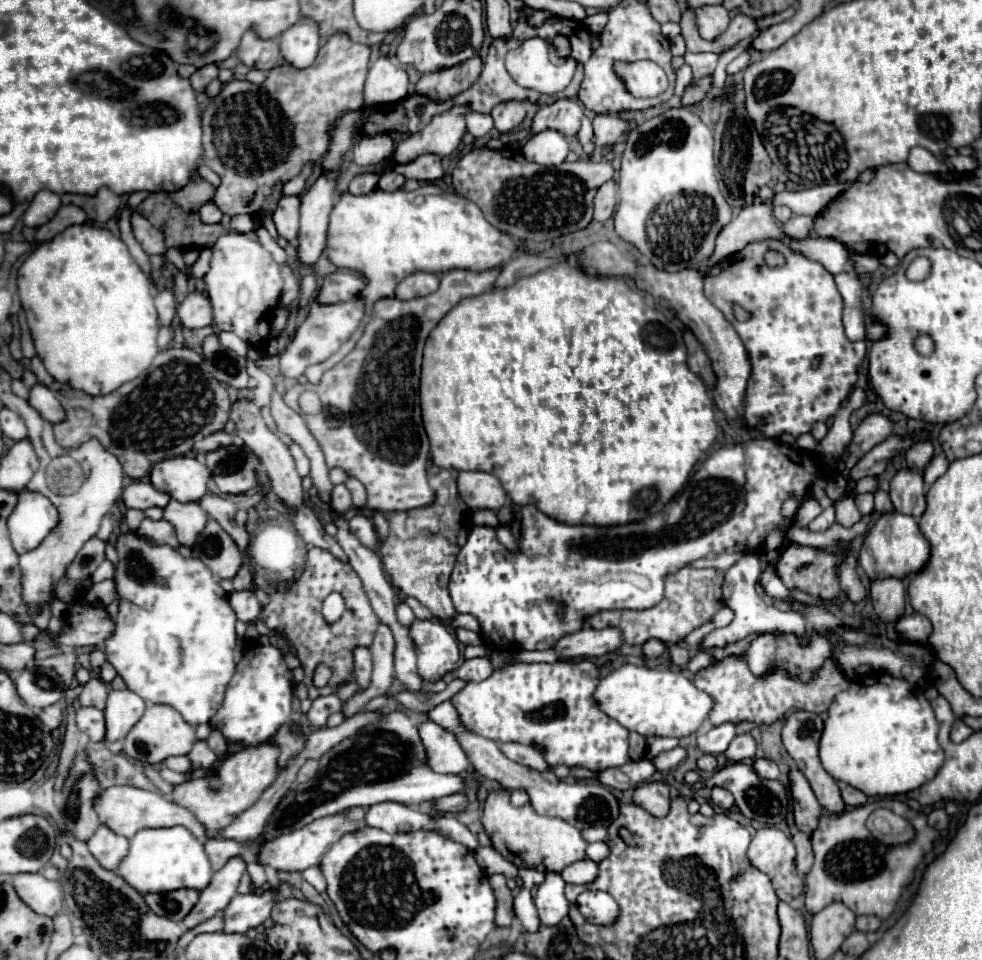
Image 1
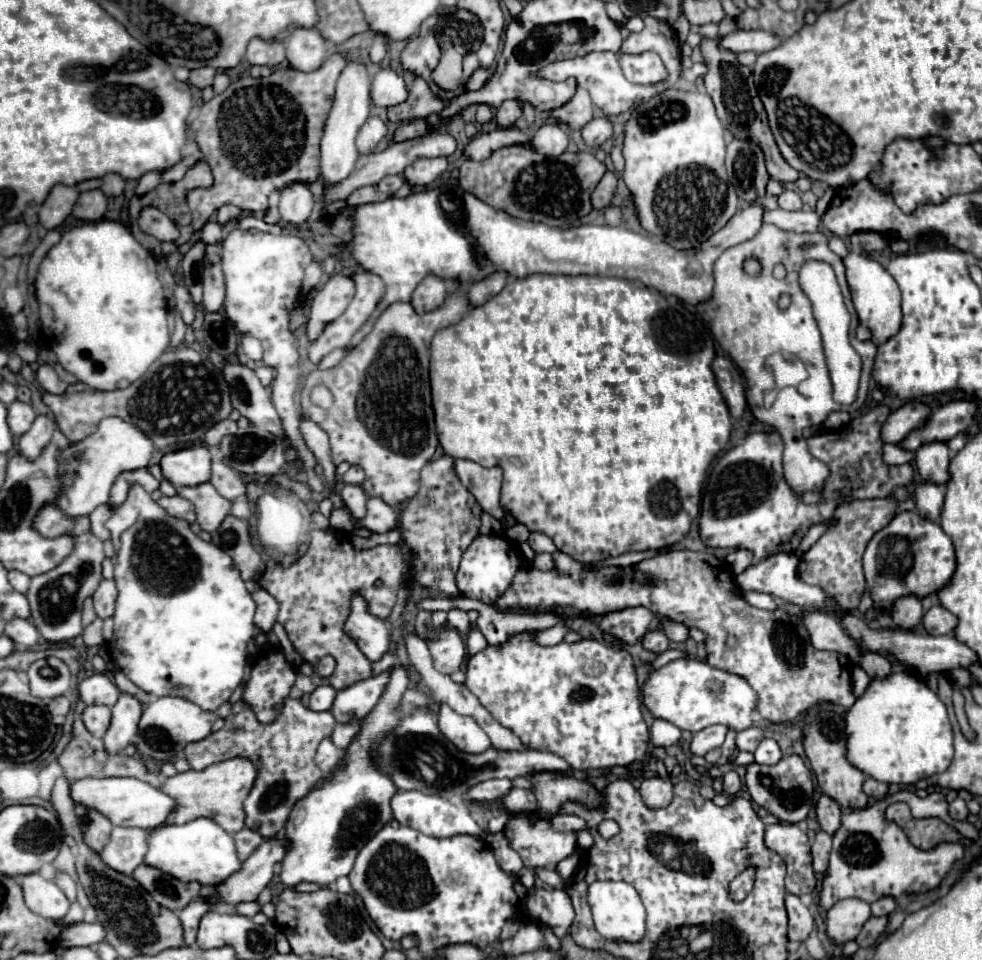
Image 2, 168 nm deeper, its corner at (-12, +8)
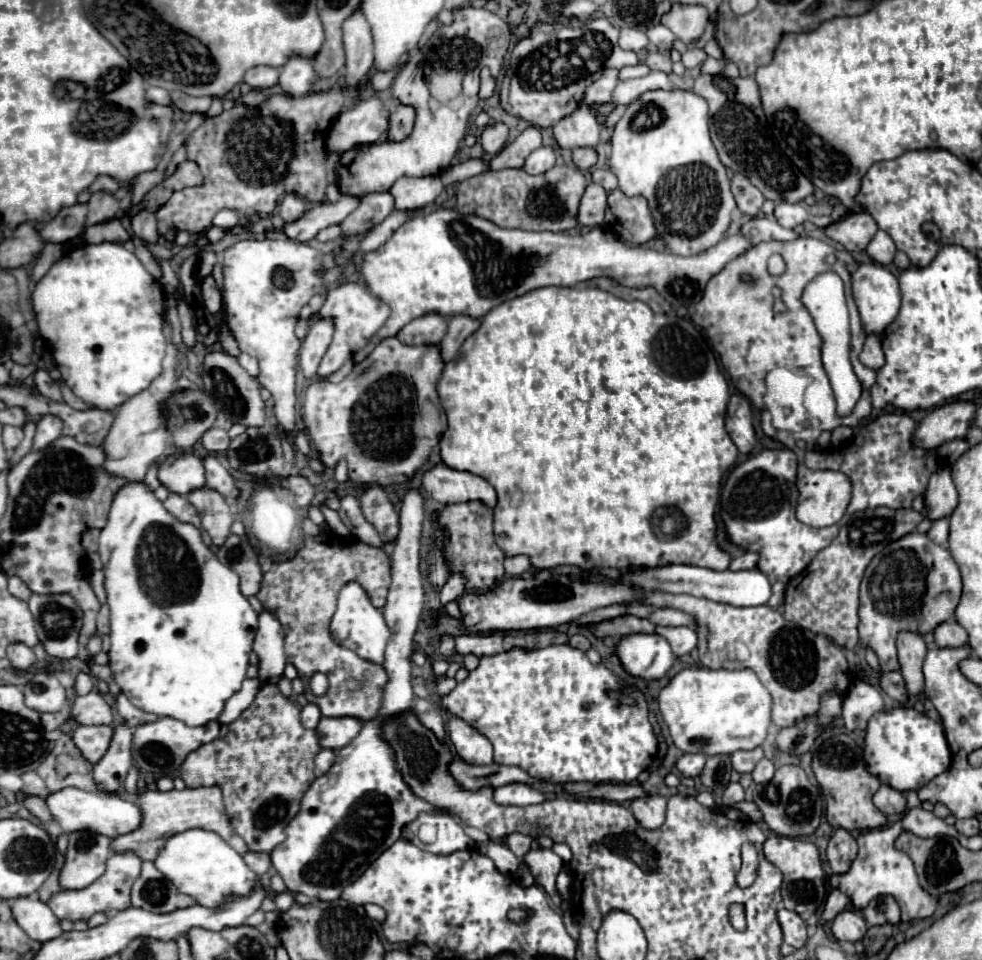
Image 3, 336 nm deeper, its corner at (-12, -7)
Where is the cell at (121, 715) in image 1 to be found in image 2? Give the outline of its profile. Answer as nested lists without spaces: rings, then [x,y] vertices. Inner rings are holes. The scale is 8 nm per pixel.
[[[121,694],[111,710],[113,718],[107,734],[103,736],[103,744],[107,752],[121,754],[131,744],[131,738],[137,734],[137,724],[143,714],[143,704],[135,700],[131,694]]]

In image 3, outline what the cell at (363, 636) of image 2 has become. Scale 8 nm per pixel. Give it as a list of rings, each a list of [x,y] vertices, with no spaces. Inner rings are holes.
[[[349,583],[343,587],[343,591],[339,593],[339,603],[337,603],[337,611],[333,615],[331,621],[331,635],[335,639],[335,643],[355,651],[359,657],[383,665],[385,661],[385,647],[389,641],[389,627],[383,619],[383,613],[379,609],[375,609],[367,597],[367,593],[357,585],[357,583]]]

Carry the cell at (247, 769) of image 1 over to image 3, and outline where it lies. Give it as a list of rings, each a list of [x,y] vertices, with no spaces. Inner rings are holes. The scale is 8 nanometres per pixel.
[[[219,785],[213,787],[195,787],[189,789],[185,787],[183,791],[145,791],[141,795],[139,801],[141,811],[145,811],[145,827],[141,827],[141,831],[133,831],[133,835],[121,835],[121,839],[113,839],[113,851],[121,853],[121,851],[133,851],[137,853],[143,861],[153,861],[157,857],[157,853],[161,851],[161,839],[189,831],[189,829],[207,829],[207,831],[215,831],[219,833],[237,853],[247,853],[247,845],[245,841],[235,833],[235,829],[229,823],[229,817],[225,813],[225,805],[223,805],[223,791]]]

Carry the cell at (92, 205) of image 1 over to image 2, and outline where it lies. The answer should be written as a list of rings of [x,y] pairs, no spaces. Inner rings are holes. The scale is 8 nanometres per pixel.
[[[105,174],[103,178],[103,184],[101,184],[101,188],[103,188],[103,192],[107,194],[107,196],[117,196],[117,194],[121,194],[123,192],[123,186],[125,186],[125,180],[121,178],[121,176],[117,176],[117,174]]]

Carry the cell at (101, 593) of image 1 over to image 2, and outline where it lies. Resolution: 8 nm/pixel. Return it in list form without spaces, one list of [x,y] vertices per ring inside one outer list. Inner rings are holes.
[[[101,580],[97,592],[93,594],[93,604],[95,604],[95,612],[99,618],[109,618],[113,616],[113,608],[115,608],[115,600],[117,600],[117,588],[113,580]]]

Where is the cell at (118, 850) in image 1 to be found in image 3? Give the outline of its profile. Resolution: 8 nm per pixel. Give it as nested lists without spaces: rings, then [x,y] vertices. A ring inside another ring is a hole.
[[[125,851],[125,853],[113,853],[109,857],[109,863],[107,863],[107,871],[101,875],[101,879],[97,879],[97,883],[81,889],[81,891],[63,891],[63,893],[57,893],[49,899],[49,907],[53,909],[53,913],[59,917],[59,919],[71,919],[71,921],[77,921],[77,919],[89,919],[91,915],[99,913],[99,911],[105,911],[105,909],[129,909],[131,907],[131,885],[133,881],[137,879],[137,875],[141,873],[141,857],[137,857],[133,851]]]

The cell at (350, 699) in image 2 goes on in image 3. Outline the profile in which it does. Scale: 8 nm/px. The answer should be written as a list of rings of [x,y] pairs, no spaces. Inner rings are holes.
[[[323,717],[317,725],[317,735],[321,745],[327,749],[345,747],[363,727],[363,721],[357,717]]]

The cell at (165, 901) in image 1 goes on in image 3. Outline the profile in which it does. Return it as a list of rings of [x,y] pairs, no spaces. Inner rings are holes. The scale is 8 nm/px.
[[[145,861],[141,875],[131,889],[131,903],[133,907],[151,913],[173,913],[177,909],[195,905],[195,899],[179,893],[173,883],[165,881],[165,877],[155,869],[151,861]]]

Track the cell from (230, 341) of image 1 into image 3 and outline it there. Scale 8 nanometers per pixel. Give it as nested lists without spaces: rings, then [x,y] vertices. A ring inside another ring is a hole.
[[[241,353],[237,359],[239,359],[239,365],[241,365],[249,375],[253,375],[253,377],[259,375],[259,365],[257,365],[257,361],[255,361],[251,355]]]

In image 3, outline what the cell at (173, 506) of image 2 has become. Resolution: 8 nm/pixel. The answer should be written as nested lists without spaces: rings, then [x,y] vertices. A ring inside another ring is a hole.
[[[169,495],[167,499],[165,499],[165,509],[173,515],[173,517],[177,517],[181,523],[191,523],[191,525],[195,525],[195,527],[199,527],[199,515],[197,515],[197,511],[195,511],[195,507],[187,501],[187,497],[183,497],[183,495]]]

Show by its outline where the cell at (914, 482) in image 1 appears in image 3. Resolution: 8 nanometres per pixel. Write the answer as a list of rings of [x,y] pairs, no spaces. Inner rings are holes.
[[[941,517],[941,519],[935,519],[931,523],[931,529],[927,531],[929,539],[939,543],[939,545],[945,545],[947,543],[947,537],[949,537],[949,519],[947,517]]]

